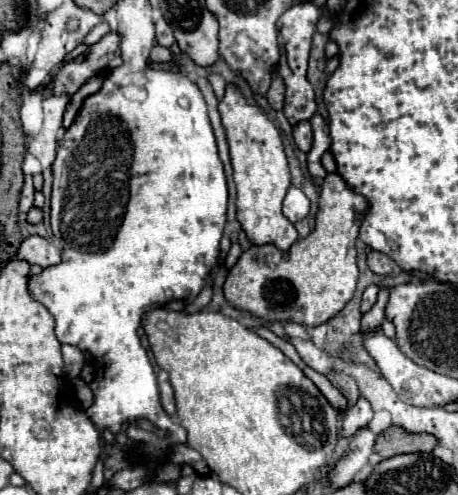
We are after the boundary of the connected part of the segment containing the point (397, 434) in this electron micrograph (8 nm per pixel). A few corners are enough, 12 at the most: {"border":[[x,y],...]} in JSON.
{"border":[[399,426],[379,434],[375,450],[383,458],[431,452],[433,434],[407,434]]}

